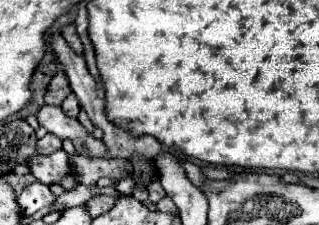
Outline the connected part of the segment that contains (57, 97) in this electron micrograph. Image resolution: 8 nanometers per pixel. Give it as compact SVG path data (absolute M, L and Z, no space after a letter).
M57 72L47 88L47 94L45 94L45 102L47 104L53 104L53 106L61 106L61 102L71 94L71 88L69 88L69 80L65 76L65 72Z

